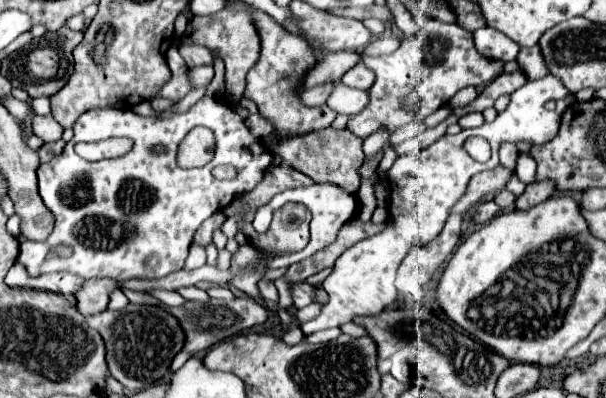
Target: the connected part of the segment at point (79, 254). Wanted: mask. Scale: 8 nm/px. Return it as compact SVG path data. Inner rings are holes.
M204 97L196 105L190 107L186 113L176 113L170 119L160 117L140 117L132 113L130 109L92 109L78 117L74 123L74 137L70 143L66 143L64 151L56 155L52 161L42 163L38 167L38 187L40 197L44 205L54 213L56 227L50 233L50 237L42 243L38 241L24 241L20 243L20 255L18 261L26 267L30 277L38 277L44 273L74 273L82 279L160 279L170 273L176 273L184 267L184 261L188 257L188 247L192 243L192 237L202 221L206 221L212 213L222 211L226 205L234 201L234 197L252 191L262 179L266 169L270 167L272 155L268 155L266 147L260 143L258 137L250 133L250 129L244 125L244 119L228 105ZM204 125L214 131L214 159L206 163L204 167L194 169L182 169L176 163L178 145L180 141L190 133L190 129ZM110 137L128 137L132 139L134 147L116 159L102 159L96 163L84 161L80 155L76 155L74 145L80 141L102 141ZM164 145L168 151L162 155L154 155L150 147ZM216 165L232 165L236 169L236 179L232 181L220 181L212 177L212 169ZM66 245L72 249L72 255L68 257L48 257L48 253L58 247Z

